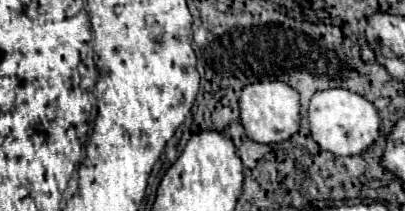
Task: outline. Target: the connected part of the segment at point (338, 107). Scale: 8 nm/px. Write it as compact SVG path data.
M328 88L324 92L316 92L310 98L308 124L310 124L312 138L320 148L336 156L354 156L366 150L378 138L380 116L376 108L362 96L344 88Z

